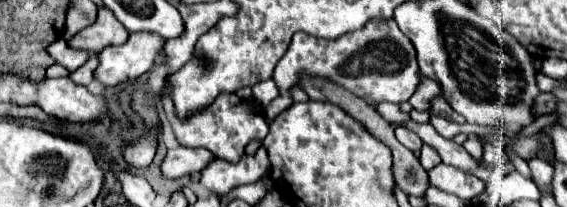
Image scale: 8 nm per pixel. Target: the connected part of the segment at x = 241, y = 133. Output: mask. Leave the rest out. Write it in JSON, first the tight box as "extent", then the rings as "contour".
{"extent":[164,94,268,164],"contour":[[[222,94],[216,98],[216,102],[206,108],[204,112],[198,112],[196,116],[190,116],[186,120],[178,120],[174,116],[174,108],[172,108],[172,100],[164,100],[164,110],[168,114],[170,126],[174,130],[174,136],[178,140],[180,146],[188,146],[188,148],[208,148],[214,158],[218,160],[226,160],[236,164],[242,156],[244,156],[244,148],[252,142],[258,140],[262,142],[264,136],[268,134],[268,126],[262,118],[262,114],[254,112],[250,108],[250,104],[242,98],[238,98],[236,94]]]}

